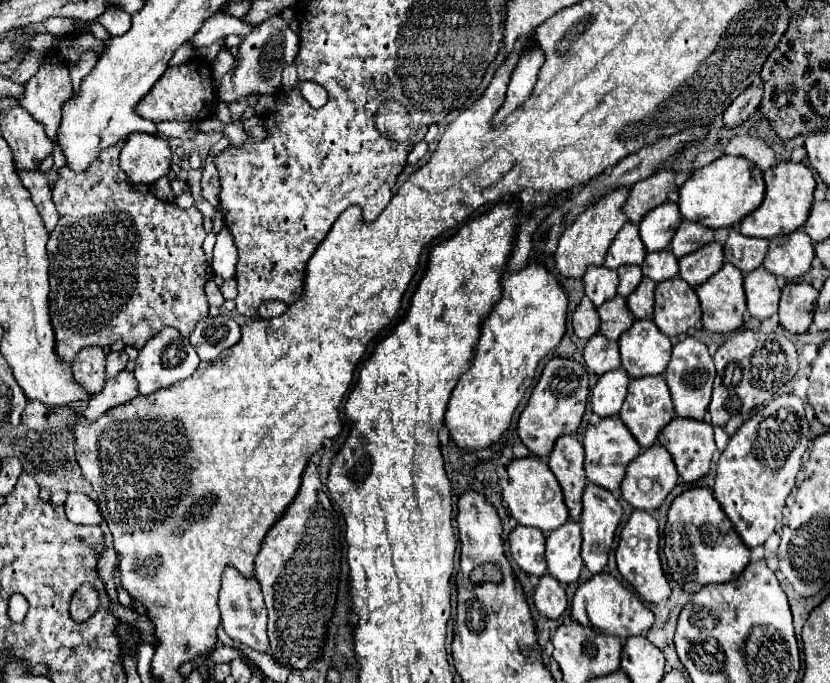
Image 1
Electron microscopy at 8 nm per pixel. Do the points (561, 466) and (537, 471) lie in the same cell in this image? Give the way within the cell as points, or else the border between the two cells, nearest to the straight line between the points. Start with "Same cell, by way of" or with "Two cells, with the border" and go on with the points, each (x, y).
Two cells, with the border (548, 463), (562, 489), (564, 502), (569, 510), (570, 518)

